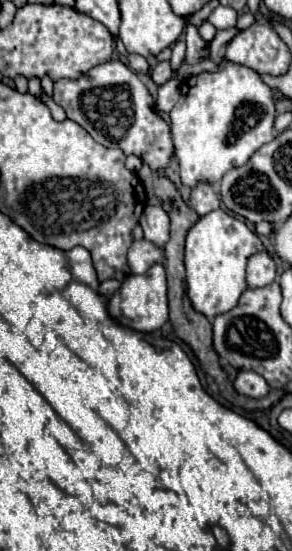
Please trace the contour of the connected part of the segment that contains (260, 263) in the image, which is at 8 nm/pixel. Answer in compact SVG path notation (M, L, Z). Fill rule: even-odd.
M263 250L255 254L247 264L247 284L249 288L263 288L275 280L275 262Z

